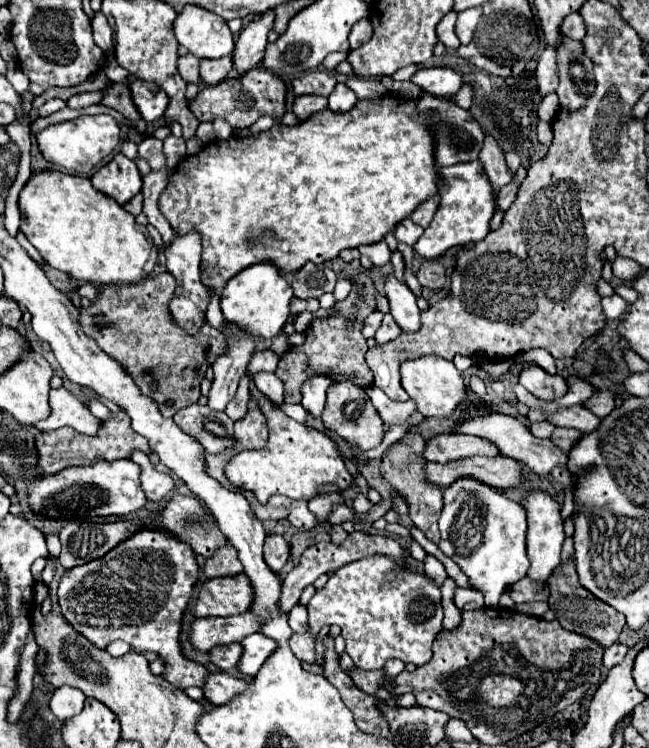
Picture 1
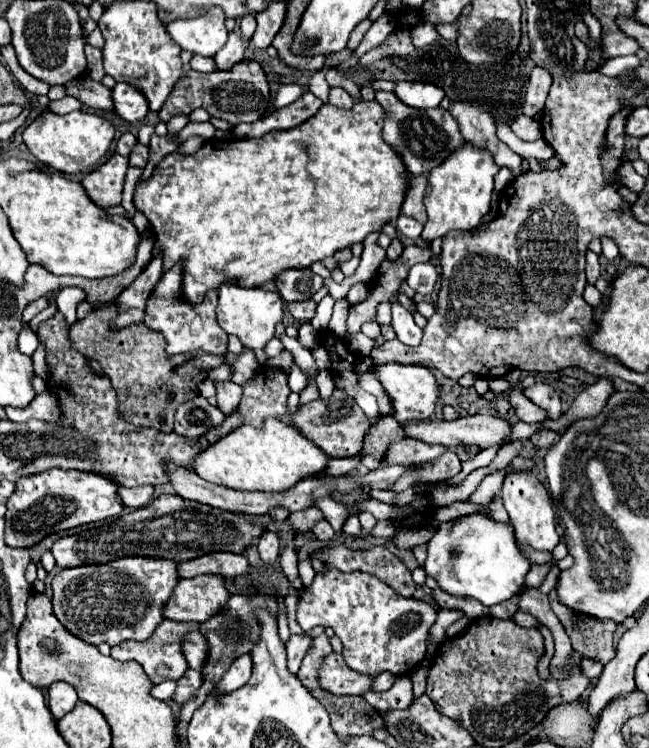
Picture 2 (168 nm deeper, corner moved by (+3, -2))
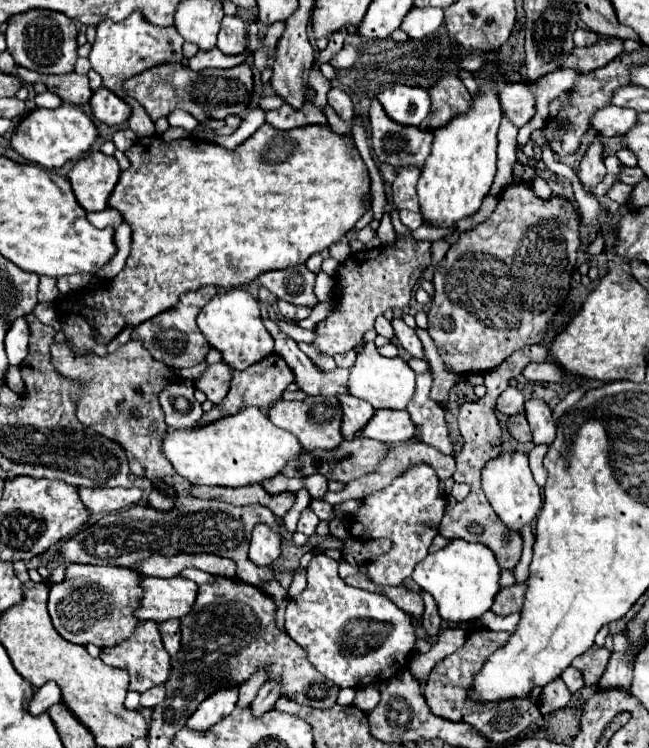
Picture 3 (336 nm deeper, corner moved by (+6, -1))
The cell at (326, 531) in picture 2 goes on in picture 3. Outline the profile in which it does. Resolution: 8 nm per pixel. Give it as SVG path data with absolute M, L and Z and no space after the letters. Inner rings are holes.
M306 508L300 514L300 520L298 520L298 528L296 530L302 532L302 534L306 534L306 536L312 536L314 530L316 530L316 524L318 524L318 516L310 508Z

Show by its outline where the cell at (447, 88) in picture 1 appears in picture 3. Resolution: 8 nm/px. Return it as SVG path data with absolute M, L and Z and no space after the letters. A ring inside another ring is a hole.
M392 86L376 96L386 116L402 126L418 126L430 112L430 98L424 88Z

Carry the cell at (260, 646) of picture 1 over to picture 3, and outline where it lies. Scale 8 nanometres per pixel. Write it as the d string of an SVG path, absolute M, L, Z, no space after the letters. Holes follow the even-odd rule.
M220 690L220 692L212 694L186 720L186 726L190 730L206 732L208 728L212 728L216 722L220 722L224 716L228 716L234 710L236 698L238 698L238 690Z

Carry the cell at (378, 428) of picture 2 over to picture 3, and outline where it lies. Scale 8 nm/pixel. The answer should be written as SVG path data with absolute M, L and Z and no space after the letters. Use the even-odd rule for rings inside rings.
M338 394L338 402L344 412L342 434L344 434L344 438L354 438L356 430L360 430L360 426L364 426L364 422L368 422L368 418L372 418L374 408L368 406L368 402L354 398L350 394Z

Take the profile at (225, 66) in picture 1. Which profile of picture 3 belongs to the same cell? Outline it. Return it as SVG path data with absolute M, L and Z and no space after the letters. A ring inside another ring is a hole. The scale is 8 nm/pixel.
M226 16L218 34L218 48L224 54L242 54L246 52L246 36L246 24L238 16Z

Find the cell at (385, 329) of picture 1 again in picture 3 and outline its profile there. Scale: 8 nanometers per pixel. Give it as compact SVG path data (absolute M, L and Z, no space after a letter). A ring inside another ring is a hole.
M380 316L380 318L376 318L376 324L374 324L374 330L376 330L376 334L380 334L380 336L384 336L384 338L392 338L394 336L394 330L392 330L392 326L390 326L390 322L384 318L384 316Z

